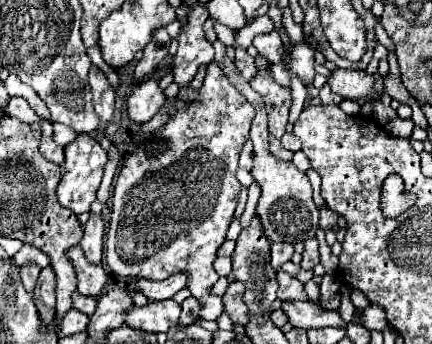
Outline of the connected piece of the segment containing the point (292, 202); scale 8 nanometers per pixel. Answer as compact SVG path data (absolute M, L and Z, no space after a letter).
M213 42L215 46L215 60L221 66L221 70L225 72L225 76L229 78L229 82L253 104L255 108L255 120L251 126L251 142L253 142L253 168L251 168L251 176L253 180L259 184L261 188L261 198L257 204L257 218L263 224L263 234L271 240L271 242L289 242L289 244L297 244L297 242L305 242L307 238L315 236L315 230L319 226L319 210L313 204L313 190L309 184L309 178L305 174L301 174L293 164L287 164L285 160L275 158L269 152L269 134L267 134L267 112L263 106L263 98L259 94L255 94L249 88L249 82L243 80L241 72L237 69L234 61L227 58L227 47L221 42Z

